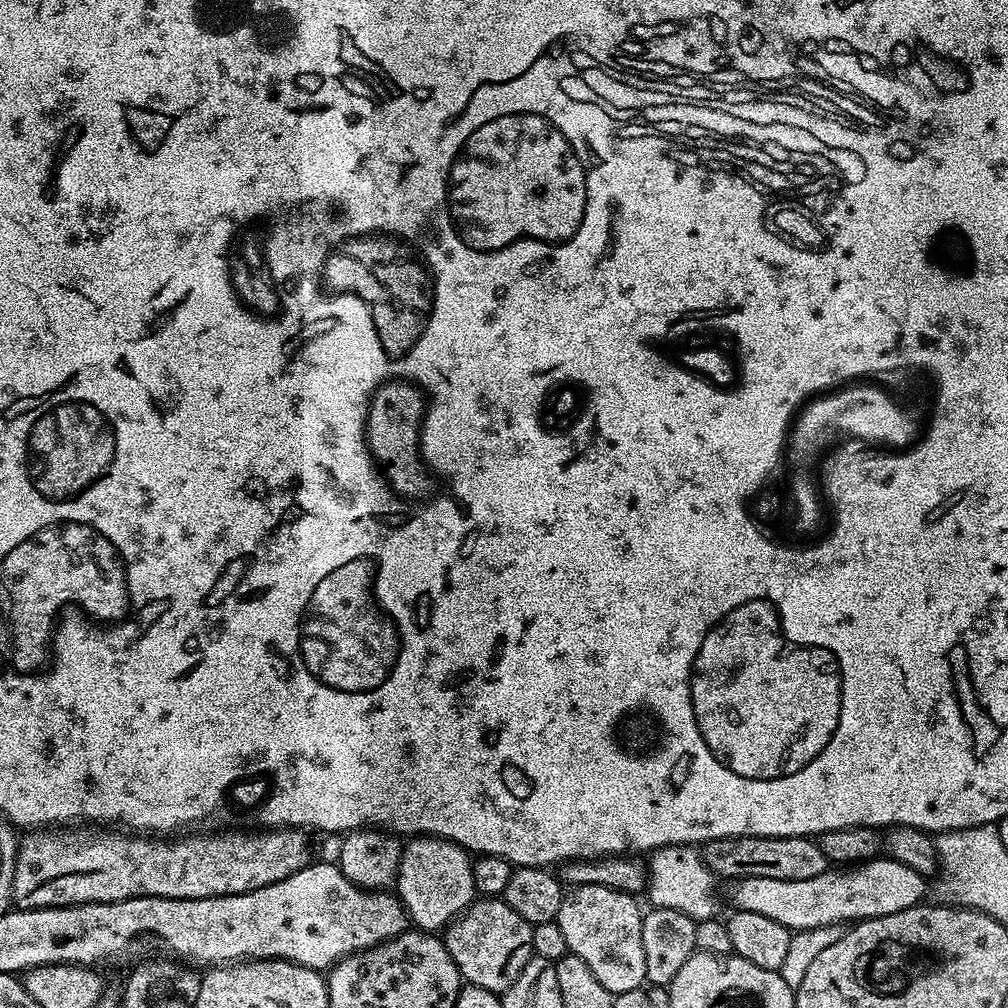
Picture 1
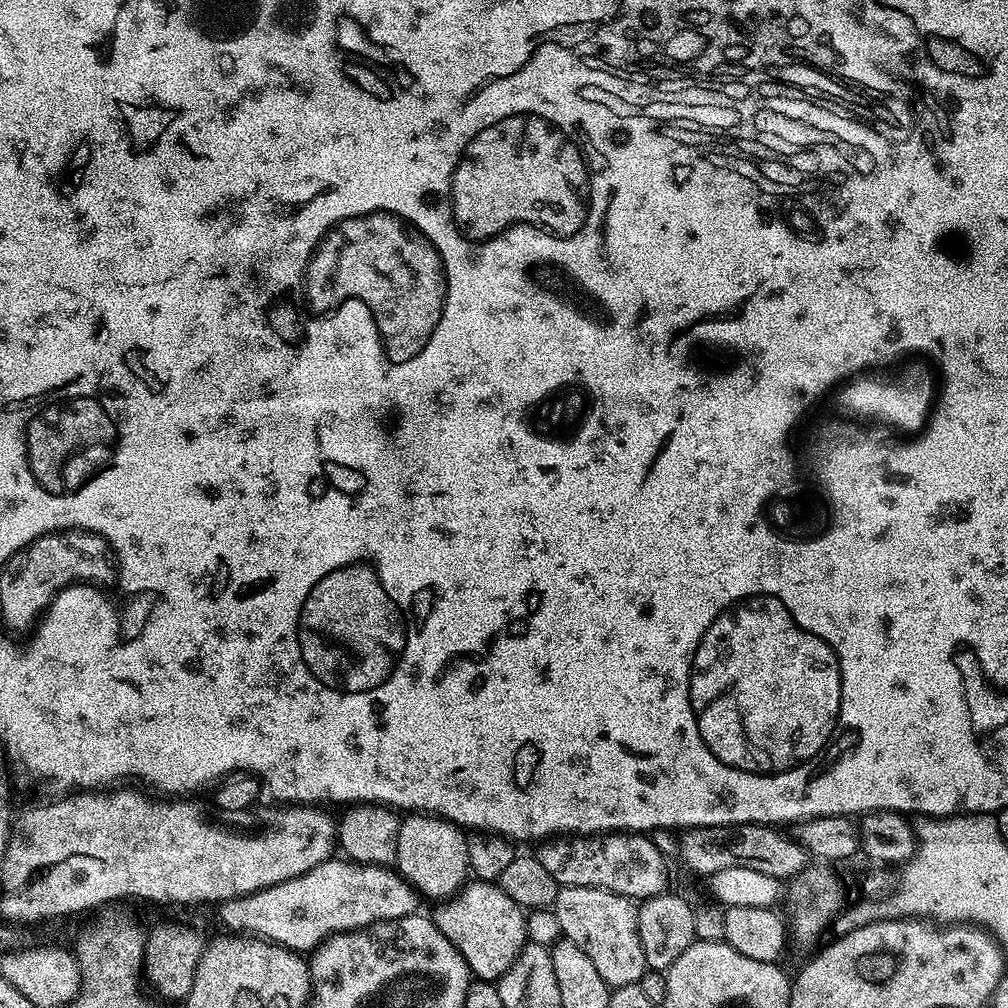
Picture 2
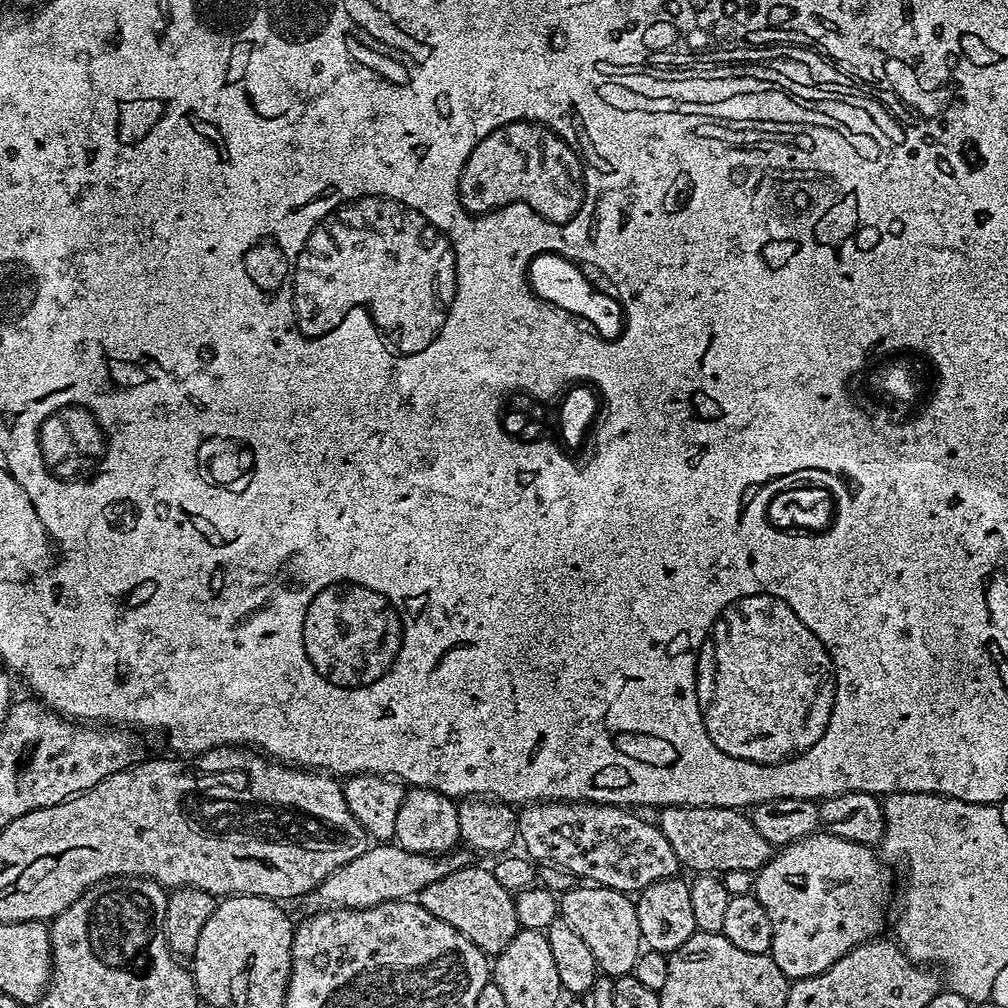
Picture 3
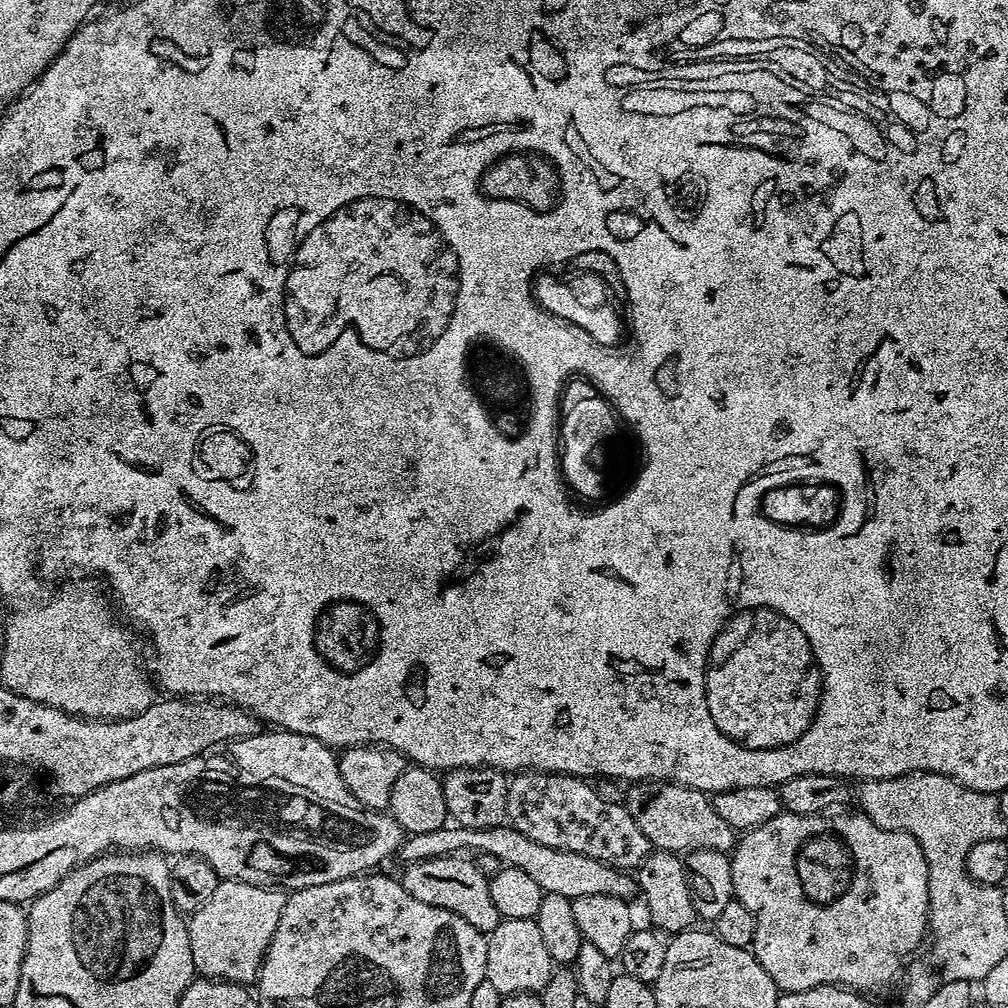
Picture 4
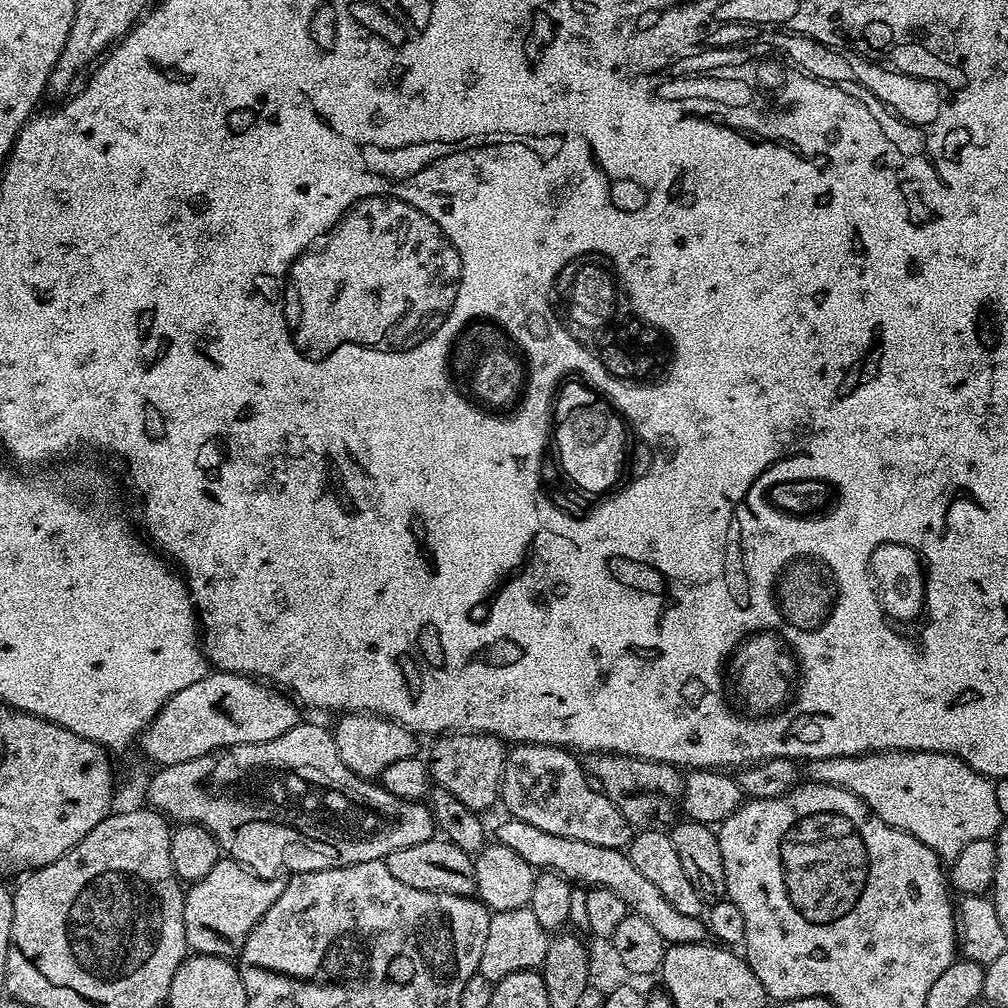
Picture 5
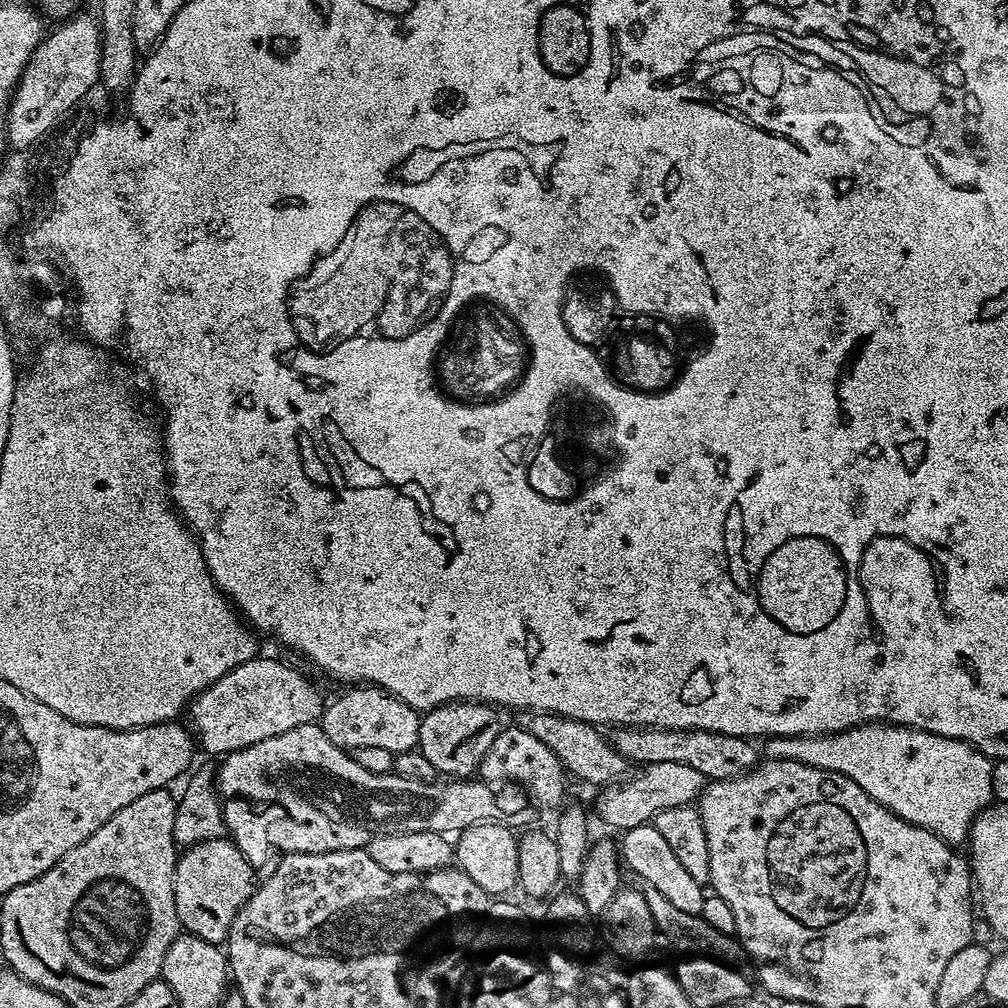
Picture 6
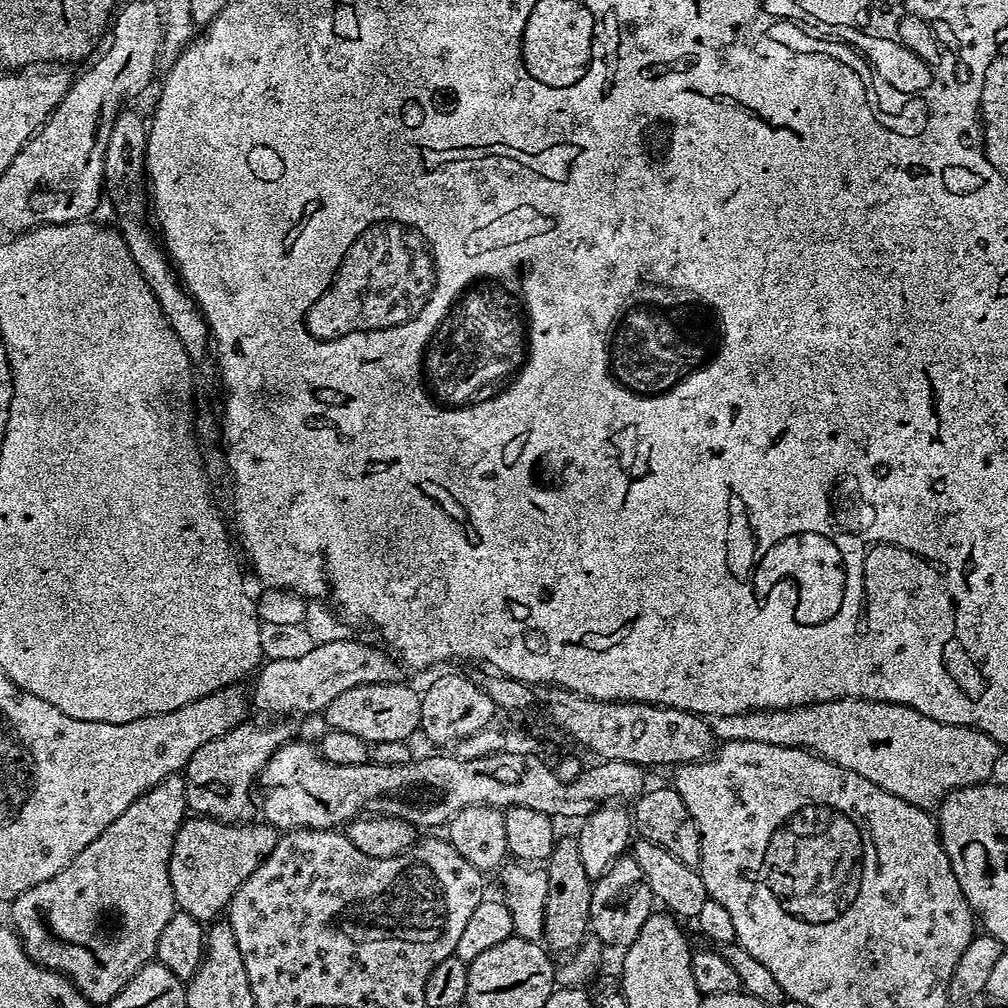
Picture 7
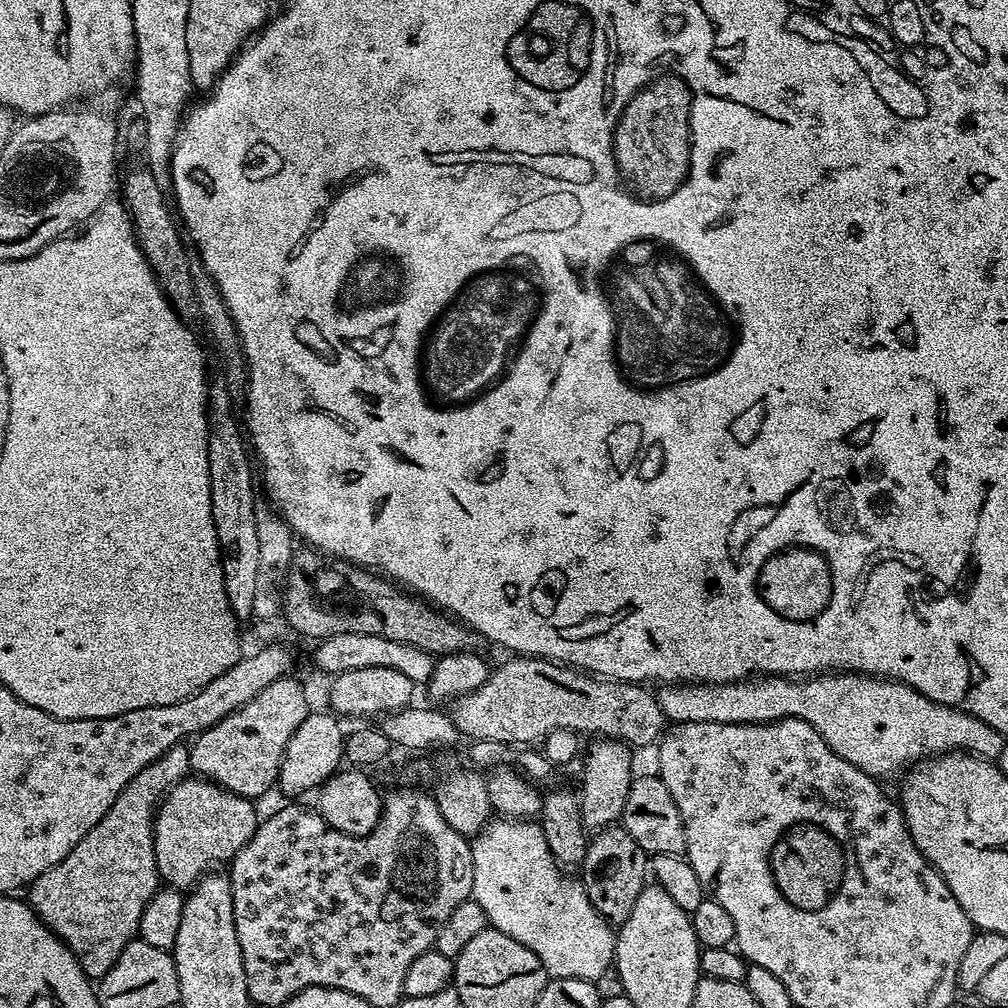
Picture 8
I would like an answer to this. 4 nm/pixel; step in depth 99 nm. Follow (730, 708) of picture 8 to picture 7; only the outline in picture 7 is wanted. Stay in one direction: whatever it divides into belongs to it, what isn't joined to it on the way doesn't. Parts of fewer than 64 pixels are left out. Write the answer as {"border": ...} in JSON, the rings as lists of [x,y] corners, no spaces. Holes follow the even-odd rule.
{"border":[[[821,700],[815,704],[802,704],[798,708],[770,708],[767,710],[753,710],[742,714],[730,714],[729,716],[713,716],[710,720],[713,737],[717,741],[745,740],[746,742],[770,742],[774,746],[794,746],[795,748],[807,748],[809,752],[816,753],[817,756],[832,760],[838,766],[846,770],[854,770],[854,774],[862,774],[862,778],[870,778],[874,786],[882,786],[890,794],[910,802],[914,806],[925,810],[939,805],[948,792],[953,792],[955,788],[965,788],[971,784],[983,784],[991,781],[994,761],[992,760],[992,743],[995,742],[990,734],[980,731],[979,728],[970,728],[966,724],[947,724],[946,722],[936,722],[934,718],[926,718],[926,714],[918,714],[910,706],[901,704],[887,704],[877,700]]]}

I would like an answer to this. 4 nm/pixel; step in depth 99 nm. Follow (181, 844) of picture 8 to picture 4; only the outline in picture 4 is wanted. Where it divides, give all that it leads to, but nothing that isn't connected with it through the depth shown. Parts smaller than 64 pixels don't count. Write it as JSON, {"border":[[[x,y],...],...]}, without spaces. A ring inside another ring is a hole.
{"border":[[[221,879],[218,890],[198,911],[187,917],[190,934],[190,950],[194,954],[194,966],[201,977],[214,980],[230,980],[234,984],[251,985],[260,975],[260,964],[266,950],[278,930],[278,920],[286,906],[288,896],[278,888],[263,888],[257,884],[247,884],[241,880]]]}

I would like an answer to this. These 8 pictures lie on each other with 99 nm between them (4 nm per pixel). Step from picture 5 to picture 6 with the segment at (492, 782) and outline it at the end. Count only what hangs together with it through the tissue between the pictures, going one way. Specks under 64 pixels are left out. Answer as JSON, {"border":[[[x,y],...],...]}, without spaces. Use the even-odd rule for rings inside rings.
{"border":[[[458,700],[443,704],[440,708],[431,708],[420,717],[418,730],[418,749],[426,756],[427,761],[435,766],[440,774],[448,778],[472,778],[479,773],[481,764],[488,751],[494,746],[494,740],[502,729],[502,722],[496,717],[497,709],[483,702]]]}

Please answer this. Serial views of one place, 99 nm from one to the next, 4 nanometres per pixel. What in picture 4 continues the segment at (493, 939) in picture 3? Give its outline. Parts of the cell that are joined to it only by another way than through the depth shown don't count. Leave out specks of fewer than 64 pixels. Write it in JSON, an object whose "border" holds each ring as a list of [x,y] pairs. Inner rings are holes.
{"border":[[[463,855],[439,856],[414,860],[407,865],[402,875],[404,888],[418,898],[418,902],[427,902],[429,906],[442,906],[442,910],[450,910],[458,914],[458,918],[466,918],[470,926],[479,932],[493,932],[501,922],[498,906],[494,906],[494,898],[490,898],[489,877],[478,870],[478,866]]]}

